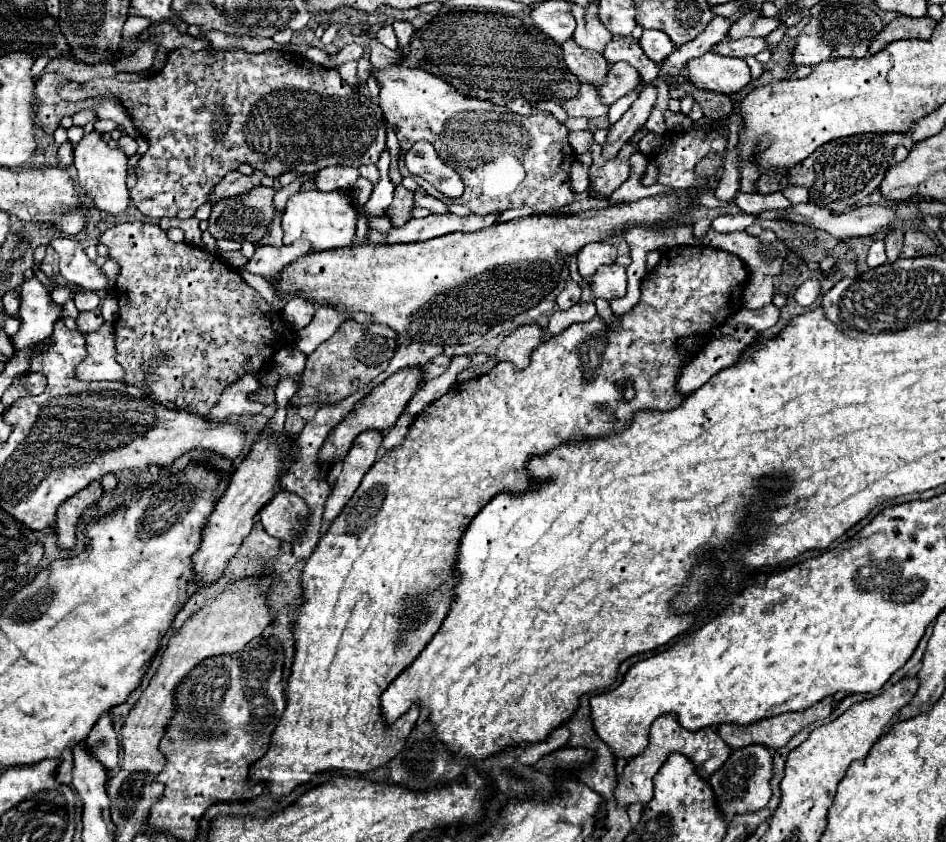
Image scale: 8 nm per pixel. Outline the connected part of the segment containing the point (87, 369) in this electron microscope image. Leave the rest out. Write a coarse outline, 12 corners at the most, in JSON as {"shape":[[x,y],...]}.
{"shape":[[114,327],[86,335],[82,381],[124,381],[116,361]]}

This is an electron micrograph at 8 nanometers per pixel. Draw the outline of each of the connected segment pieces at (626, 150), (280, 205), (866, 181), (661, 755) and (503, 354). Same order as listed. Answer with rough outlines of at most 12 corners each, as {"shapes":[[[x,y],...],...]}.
{"shapes":[[[624,143],[612,161],[592,145],[590,181],[602,199],[630,177],[638,149]],[[302,175],[294,183],[282,187],[274,205],[278,213],[286,207],[288,199],[298,193],[300,185],[314,175]],[[904,133],[834,139],[792,167],[810,203],[846,211],[882,183]],[[658,717],[650,743],[614,791],[618,807],[652,799],[652,779],[672,751],[708,779],[732,749],[712,727],[692,733]],[[534,323],[518,327],[496,351],[496,363],[530,363],[542,339]]]}

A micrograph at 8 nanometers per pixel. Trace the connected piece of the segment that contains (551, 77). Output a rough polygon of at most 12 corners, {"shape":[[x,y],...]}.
{"shape":[[438,13],[398,65],[468,97],[608,115],[530,15]]}

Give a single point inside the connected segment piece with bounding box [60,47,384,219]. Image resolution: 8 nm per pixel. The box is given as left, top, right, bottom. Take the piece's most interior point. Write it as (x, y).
(206, 112)

